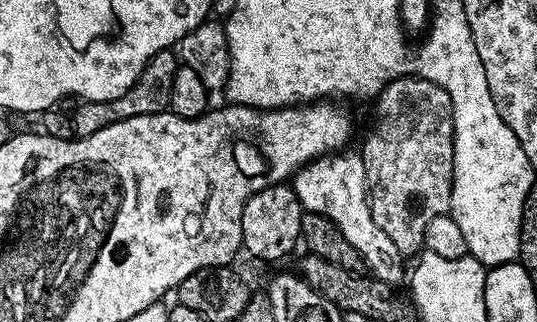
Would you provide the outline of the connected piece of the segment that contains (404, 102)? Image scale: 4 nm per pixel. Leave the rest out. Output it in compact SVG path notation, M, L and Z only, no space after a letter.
M402 77L386 83L376 96L377 112L373 128L359 148L365 162L365 178L371 192L375 225L395 241L402 256L413 257L424 248L427 225L434 217L449 211L453 192L453 106L447 89L426 79Z

